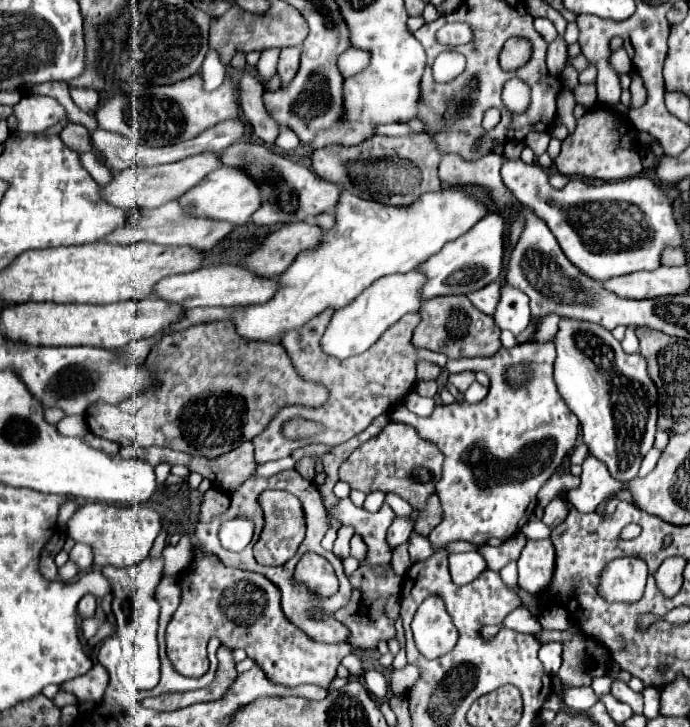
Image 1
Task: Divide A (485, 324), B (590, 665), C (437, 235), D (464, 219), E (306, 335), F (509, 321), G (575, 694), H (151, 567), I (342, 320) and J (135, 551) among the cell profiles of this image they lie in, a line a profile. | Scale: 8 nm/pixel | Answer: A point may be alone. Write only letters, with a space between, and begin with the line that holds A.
A
B
C D
E
F
G
H
I
J

